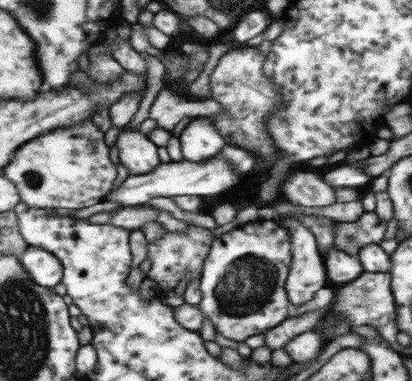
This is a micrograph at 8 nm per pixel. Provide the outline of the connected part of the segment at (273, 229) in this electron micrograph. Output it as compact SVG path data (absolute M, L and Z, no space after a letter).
M256 219L241 227L233 226L230 231L215 238L201 276L203 298L199 308L214 322L222 336L236 342L246 341L258 333L266 334L293 315L294 305L289 300L287 290L287 280L293 266L293 239L290 230L276 223L279 219L261 221Z

